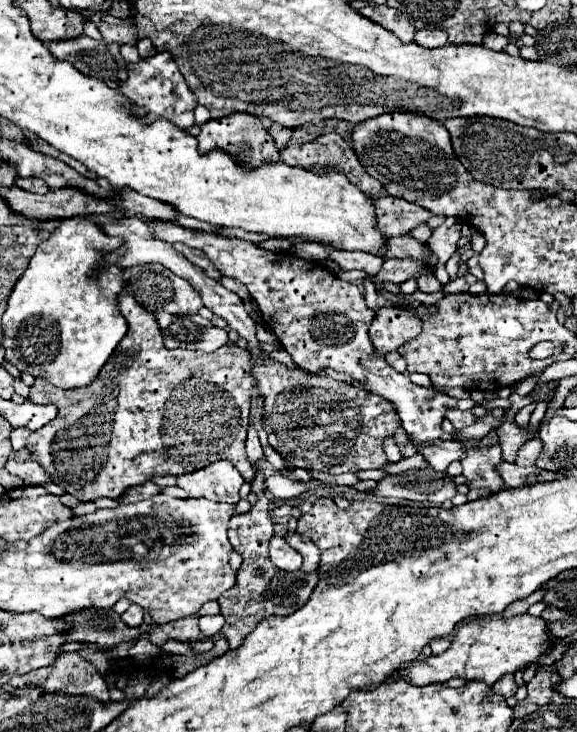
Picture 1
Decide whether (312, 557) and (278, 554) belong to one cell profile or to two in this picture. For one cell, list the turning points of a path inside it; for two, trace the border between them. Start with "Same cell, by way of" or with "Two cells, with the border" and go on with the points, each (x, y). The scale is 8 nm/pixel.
Two cells, with the border (284, 537), (284, 539), (288, 542), (288, 545), (290, 545), (290, 547), (293, 547), (303, 557), (301, 570)

